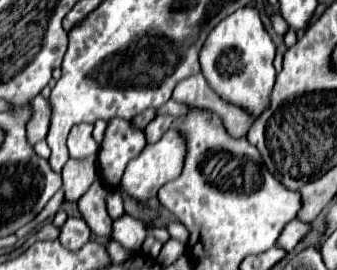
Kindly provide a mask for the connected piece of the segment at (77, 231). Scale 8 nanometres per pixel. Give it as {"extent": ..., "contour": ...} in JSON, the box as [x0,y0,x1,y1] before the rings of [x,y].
{"extent":[58,218,90,250],"contour":[[[68,218],[60,230],[58,240],[68,250],[80,250],[90,240],[90,228],[82,218]]]}

